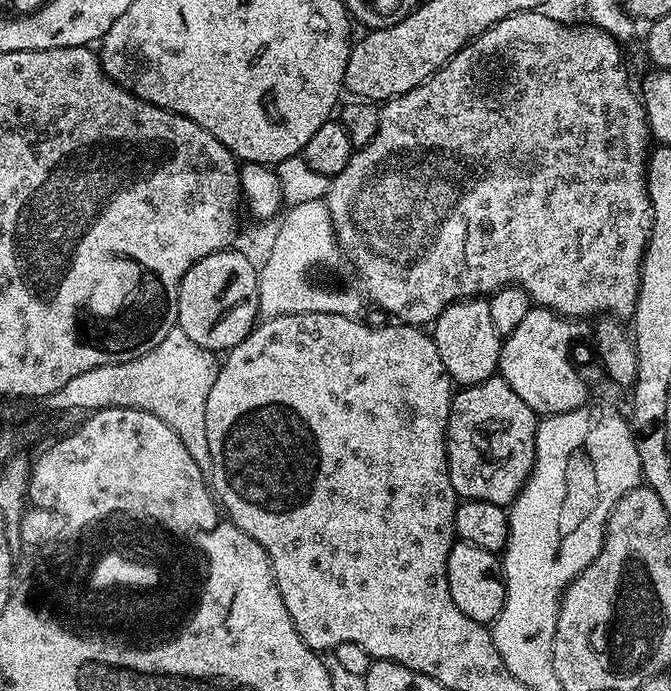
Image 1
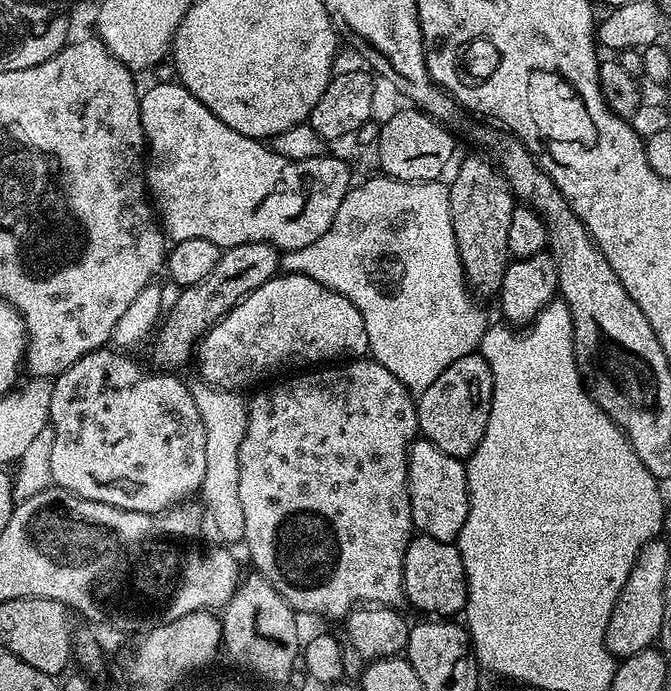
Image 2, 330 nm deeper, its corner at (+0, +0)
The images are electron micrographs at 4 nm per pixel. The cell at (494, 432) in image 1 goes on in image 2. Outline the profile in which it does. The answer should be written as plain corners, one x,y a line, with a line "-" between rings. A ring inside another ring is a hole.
479,354
463,356
458,362
450,362
426,390
419,393
416,400
416,417
418,418
418,432
423,439
434,442
438,450
451,456
467,458
476,451
478,442
482,442
482,434
486,434
486,422
490,418
490,402
492,401
492,375
490,366

